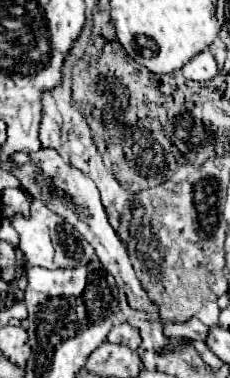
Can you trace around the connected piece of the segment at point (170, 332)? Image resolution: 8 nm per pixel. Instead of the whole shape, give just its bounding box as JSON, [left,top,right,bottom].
[161,318,209,340]

